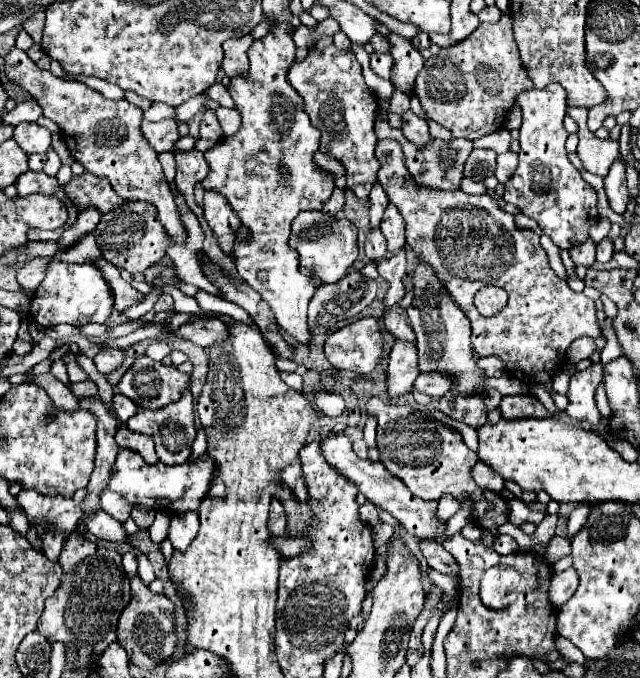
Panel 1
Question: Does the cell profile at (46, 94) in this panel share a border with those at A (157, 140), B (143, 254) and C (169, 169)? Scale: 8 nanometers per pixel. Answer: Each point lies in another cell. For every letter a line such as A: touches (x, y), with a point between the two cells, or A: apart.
A: touches (146, 138)
B: touches (157, 215)
C: touches (162, 169)

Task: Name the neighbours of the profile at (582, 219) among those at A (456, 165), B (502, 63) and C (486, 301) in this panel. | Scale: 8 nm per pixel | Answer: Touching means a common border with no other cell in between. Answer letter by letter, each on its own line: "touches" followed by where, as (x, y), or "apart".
A: apart
B: touches (521, 93)
C: apart

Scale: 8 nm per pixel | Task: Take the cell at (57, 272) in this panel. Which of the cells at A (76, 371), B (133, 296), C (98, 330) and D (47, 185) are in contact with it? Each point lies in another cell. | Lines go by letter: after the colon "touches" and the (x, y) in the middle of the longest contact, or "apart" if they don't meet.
A: apart
B: touches (107, 283)
C: touches (92, 322)
D: apart

